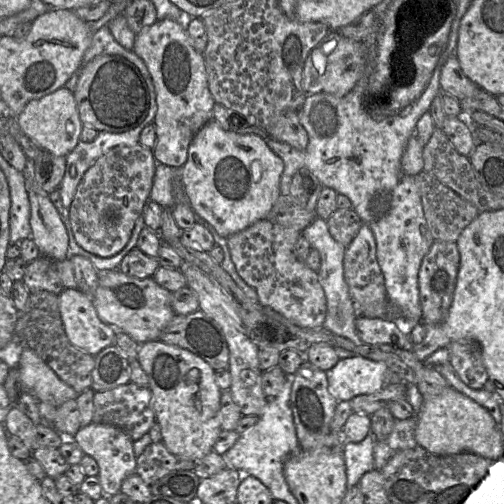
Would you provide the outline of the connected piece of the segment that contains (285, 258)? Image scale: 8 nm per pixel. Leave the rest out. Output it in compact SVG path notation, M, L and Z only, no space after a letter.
M267 219L227 238L231 258L241 278L258 294L258 302L303 328L320 328L327 314L327 300L318 272L296 259L294 247L301 231Z

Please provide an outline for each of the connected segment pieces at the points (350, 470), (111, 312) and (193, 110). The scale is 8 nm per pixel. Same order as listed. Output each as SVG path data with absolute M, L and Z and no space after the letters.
M371 432L362 442L349 442L344 448L346 475L349 488L358 486L362 476L372 470L374 465L374 446L376 435Z
M118 269L100 273L92 302L102 322L125 332L138 344L159 340L165 327L177 315L172 309L172 293L158 285L153 277L129 277Z
M169 18L157 20L138 33L132 50L146 64L156 91L154 157L158 164L181 169L192 139L202 126L213 120L215 101L208 88L203 54L193 48L184 27Z

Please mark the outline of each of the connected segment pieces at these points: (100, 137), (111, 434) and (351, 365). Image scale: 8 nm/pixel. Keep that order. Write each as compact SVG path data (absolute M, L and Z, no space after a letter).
M143 122L136 128L122 133L98 132L94 141L79 142L73 151L66 156L66 168L62 182L58 188L63 206L69 209L78 185L85 172L96 160L118 146L135 146L140 141L144 129Z
M92 422L81 427L73 440L80 446L84 454L96 460L99 466L99 480L103 489L103 496L112 497L121 492L123 481L136 472L137 457L133 450L134 441L118 427Z
M356 355L340 359L334 367L326 371L326 376L331 392L340 401L351 401L357 396L374 394L380 391L385 386L387 371L390 370L385 363Z

